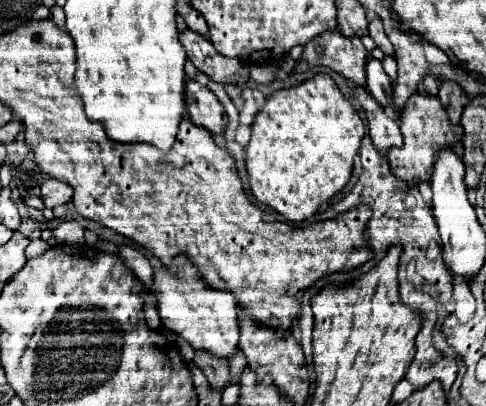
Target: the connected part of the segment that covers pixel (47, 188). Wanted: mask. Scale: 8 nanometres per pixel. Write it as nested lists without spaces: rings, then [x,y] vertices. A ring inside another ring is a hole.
[[[49,178],[47,182],[43,182],[41,186],[41,200],[45,204],[45,208],[55,208],[61,204],[69,204],[73,196],[73,188],[61,180],[53,180]]]

